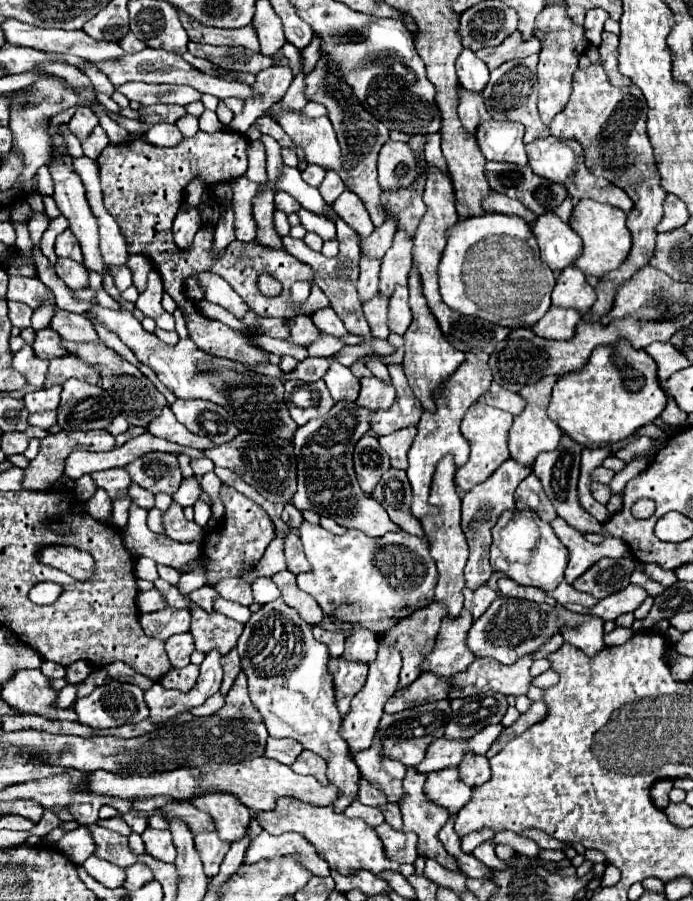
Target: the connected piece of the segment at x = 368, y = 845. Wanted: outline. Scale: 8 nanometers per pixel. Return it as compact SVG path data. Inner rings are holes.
M278 798L274 810L258 812L256 818L260 818L260 826L274 836L280 836L284 832L302 834L318 850L318 854L328 862L330 870L336 870L340 874L352 874L356 870L370 870L372 874L378 874L384 870L396 870L404 878L414 874L414 864L398 864L384 856L382 842L376 836L372 826L368 826L360 818L346 818L344 814L336 814L332 806L312 806L296 798Z

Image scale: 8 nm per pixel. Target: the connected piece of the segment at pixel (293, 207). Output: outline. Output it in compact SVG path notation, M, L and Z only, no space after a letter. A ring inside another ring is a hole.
M278 192L278 194L276 194L276 208L282 210L282 212L286 212L286 214L292 214L292 212L300 210L302 206L300 206L300 204L290 196L290 194Z

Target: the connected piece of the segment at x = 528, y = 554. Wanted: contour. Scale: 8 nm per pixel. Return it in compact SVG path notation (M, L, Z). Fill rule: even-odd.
M506 510L492 530L494 542L490 548L490 564L496 572L524 586L536 586L544 592L554 590L564 580L568 550L560 544L550 524L540 520L530 510Z

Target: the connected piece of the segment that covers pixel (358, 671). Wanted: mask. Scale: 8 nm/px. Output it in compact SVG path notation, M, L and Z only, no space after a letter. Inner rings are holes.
M330 658L328 666L332 680L334 680L334 690L336 690L336 706L340 714L348 714L352 698L362 690L368 666L362 662L344 662L344 658Z

